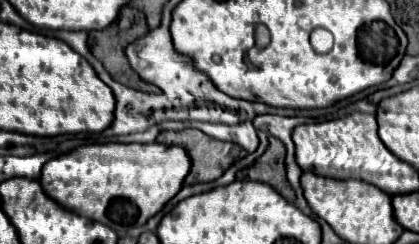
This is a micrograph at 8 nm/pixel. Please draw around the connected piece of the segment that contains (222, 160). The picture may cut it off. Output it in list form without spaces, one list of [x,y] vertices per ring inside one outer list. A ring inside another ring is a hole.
[[[186,128],[178,132],[160,132],[156,142],[160,144],[176,144],[182,146],[190,152],[192,156],[192,170],[190,176],[186,178],[186,184],[196,184],[196,182],[212,182],[224,174],[228,166],[234,164],[234,160],[240,156],[240,146],[222,142],[216,138],[210,138],[208,134]]]

